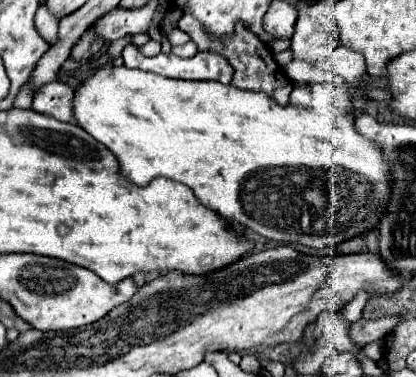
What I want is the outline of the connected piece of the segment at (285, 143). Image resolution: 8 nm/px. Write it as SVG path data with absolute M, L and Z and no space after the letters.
M106 66L96 70L92 76L82 80L78 88L74 88L72 96L72 112L74 112L74 122L82 130L86 130L92 138L96 138L100 144L104 144L116 158L120 166L120 174L126 176L132 184L136 186L146 186L152 178L164 176L168 180L186 184L194 196L200 200L210 210L216 210L222 218L234 220L256 234L278 240L278 242L290 242L290 244L304 244L310 248L330 248L338 246L340 242L358 236L366 230L372 230L378 226L378 218L386 210L388 204L388 194L390 194L390 166L386 166L386 160L382 158L380 148L360 136L354 130L354 118L342 112L336 106L328 106L328 110L304 110L304 108L278 108L274 100L268 96L262 96L262 92L250 92L250 90L238 90L234 86L222 86L218 82L188 82L188 80L172 80L172 78L162 78L158 74L146 72L146 70L130 70L126 66Z

